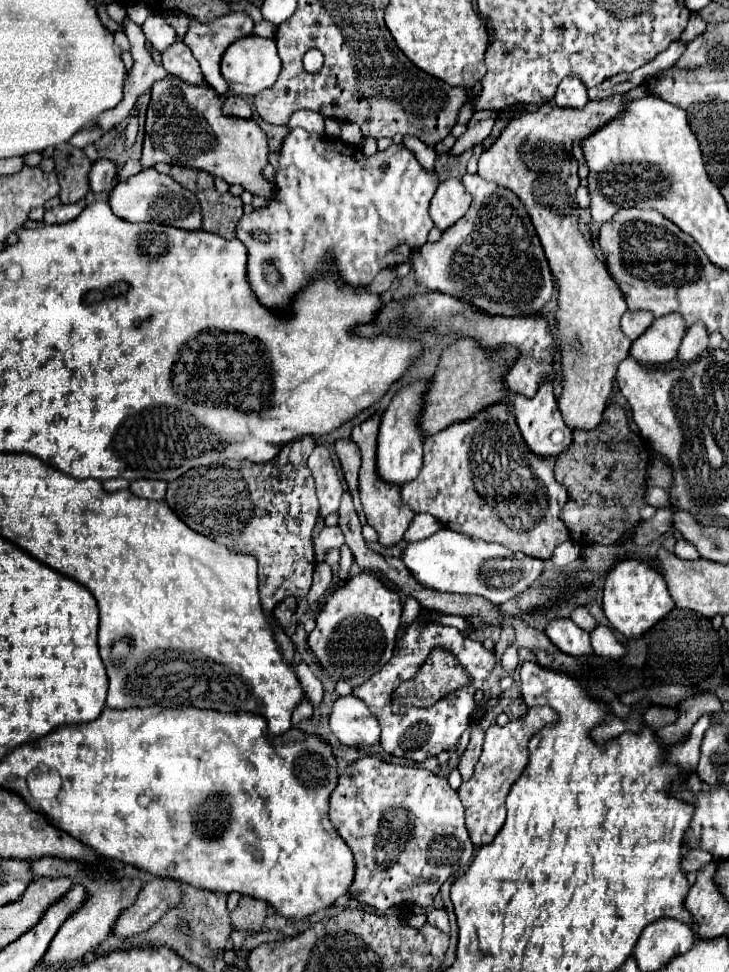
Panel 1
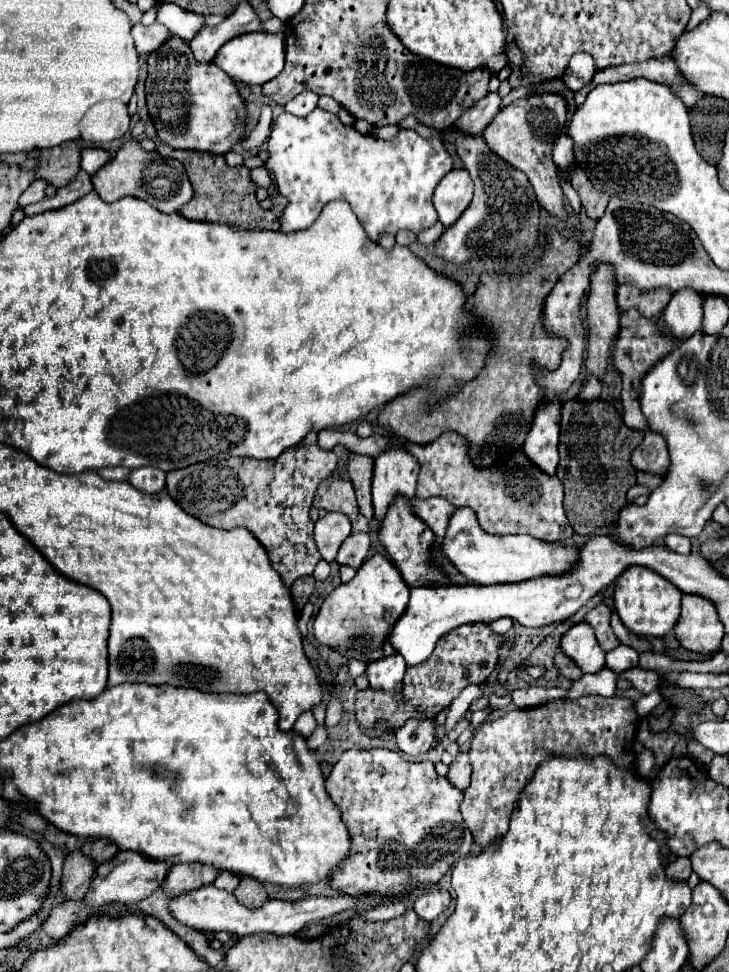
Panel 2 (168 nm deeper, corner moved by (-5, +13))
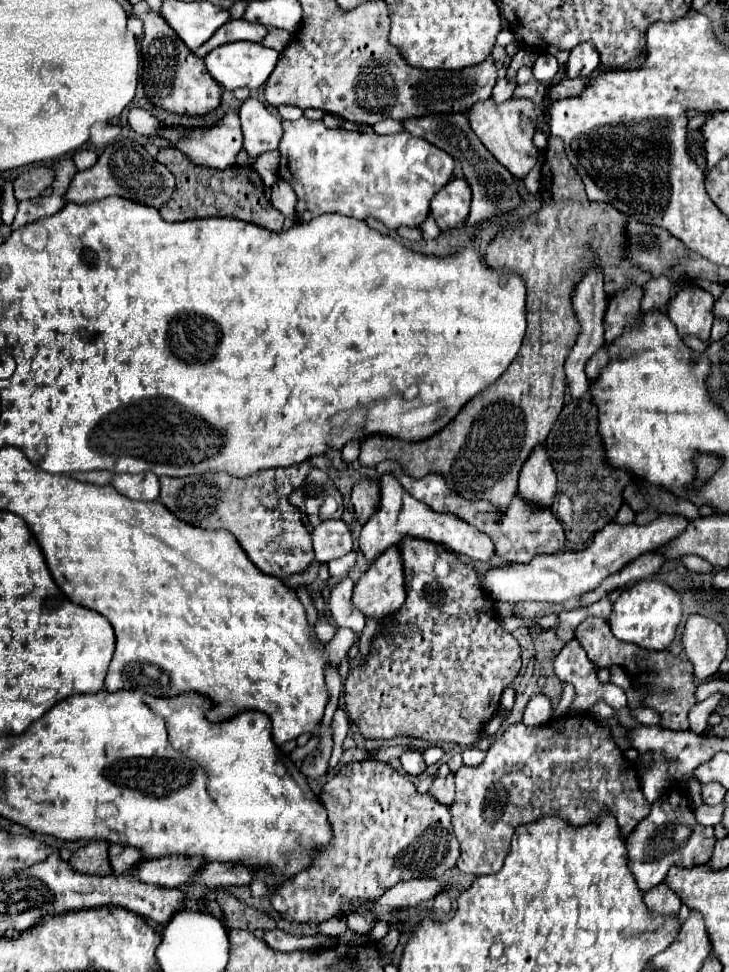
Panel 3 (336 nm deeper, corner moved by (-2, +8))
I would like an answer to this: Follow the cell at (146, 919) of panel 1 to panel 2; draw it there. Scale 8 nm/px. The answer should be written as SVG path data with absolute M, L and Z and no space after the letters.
M201 863L173 865L167 879L163 881L163 891L169 891L171 895L179 895L183 891L211 885L217 879L217 875L221 875L221 869L213 865L201 865Z

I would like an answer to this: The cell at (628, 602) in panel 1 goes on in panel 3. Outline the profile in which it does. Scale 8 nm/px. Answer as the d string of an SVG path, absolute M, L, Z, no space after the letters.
M640 580L618 596L618 600L612 606L608 624L618 640L634 642L648 650L664 650L672 642L680 620L682 620L680 594L664 582Z

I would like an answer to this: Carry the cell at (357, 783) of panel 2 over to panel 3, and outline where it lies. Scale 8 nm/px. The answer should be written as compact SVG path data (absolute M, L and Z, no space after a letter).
M362 760L340 768L322 786L320 800L328 810L334 838L310 870L284 880L272 896L272 908L292 922L340 916L350 904L374 900L398 882L436 878L460 858L450 808L428 792L420 794L412 780L386 762Z

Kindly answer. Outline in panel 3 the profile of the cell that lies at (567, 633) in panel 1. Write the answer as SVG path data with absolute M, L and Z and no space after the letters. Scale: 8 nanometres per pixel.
M572 638L556 656L554 672L562 682L576 688L576 698L572 702L572 712L586 712L596 702L606 702L608 706L620 710L626 706L626 694L612 682L600 682L596 676L596 666L584 654L584 648L576 638Z

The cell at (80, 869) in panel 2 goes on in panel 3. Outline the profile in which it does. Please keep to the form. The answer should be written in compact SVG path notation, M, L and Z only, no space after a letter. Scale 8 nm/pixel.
M90 842L78 848L70 858L70 868L76 872L84 872L90 876L108 876L112 874L112 866L108 862L108 842Z

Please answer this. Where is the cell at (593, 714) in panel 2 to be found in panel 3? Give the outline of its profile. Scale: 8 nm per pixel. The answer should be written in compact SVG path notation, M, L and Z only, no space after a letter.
M588 714L554 718L542 726L526 726L524 722L516 722L490 744L482 764L460 766L456 772L456 800L450 806L454 832L462 850L456 866L472 876L494 874L502 868L516 826L534 822L548 814L560 816L574 826L582 826L604 810L610 810L616 816L622 836L628 836L650 812L650 804L640 790L638 770L634 772L634 762L630 762L614 742L610 726L600 726Z

